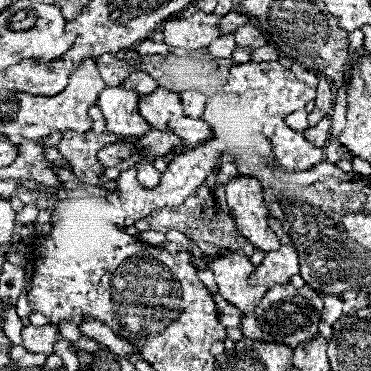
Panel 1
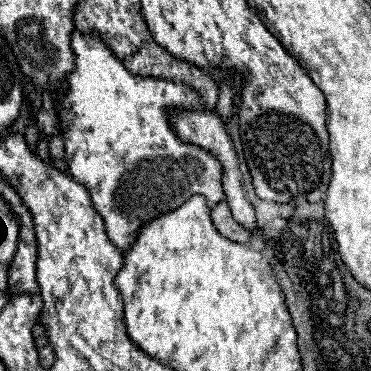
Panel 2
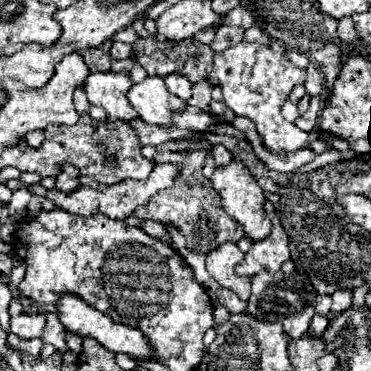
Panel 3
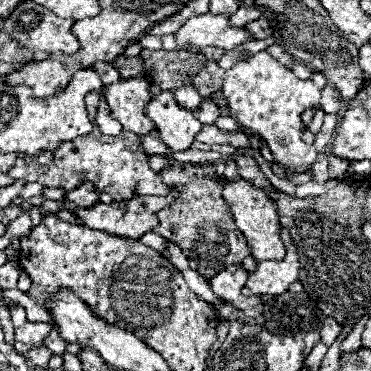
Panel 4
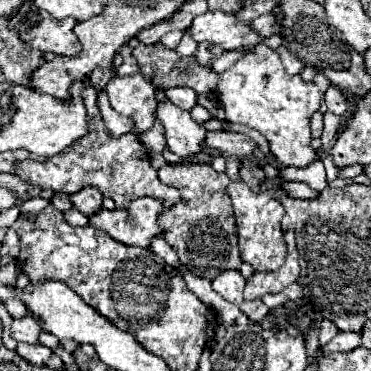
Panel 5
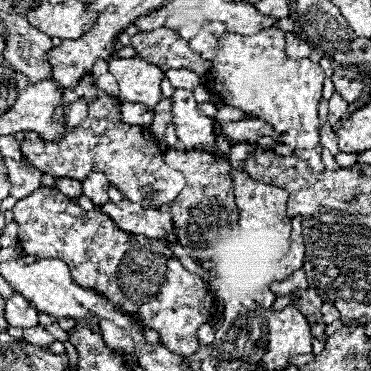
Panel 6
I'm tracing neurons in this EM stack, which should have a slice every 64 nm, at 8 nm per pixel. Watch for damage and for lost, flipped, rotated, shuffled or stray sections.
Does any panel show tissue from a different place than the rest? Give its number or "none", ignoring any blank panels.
2

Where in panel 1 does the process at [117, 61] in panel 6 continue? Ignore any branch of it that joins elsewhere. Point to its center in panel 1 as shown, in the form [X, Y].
[120, 106]

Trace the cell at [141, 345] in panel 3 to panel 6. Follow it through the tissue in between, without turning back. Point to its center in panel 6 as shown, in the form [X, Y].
[48, 285]

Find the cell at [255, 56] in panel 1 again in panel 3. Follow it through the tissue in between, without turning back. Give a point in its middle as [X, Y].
[254, 35]

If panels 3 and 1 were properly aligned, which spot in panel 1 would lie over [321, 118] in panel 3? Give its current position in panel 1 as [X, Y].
[333, 136]

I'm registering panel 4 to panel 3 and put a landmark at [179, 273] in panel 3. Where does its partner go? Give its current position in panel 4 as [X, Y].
[187, 287]

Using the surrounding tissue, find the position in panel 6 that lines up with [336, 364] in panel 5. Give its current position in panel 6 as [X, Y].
[340, 347]

